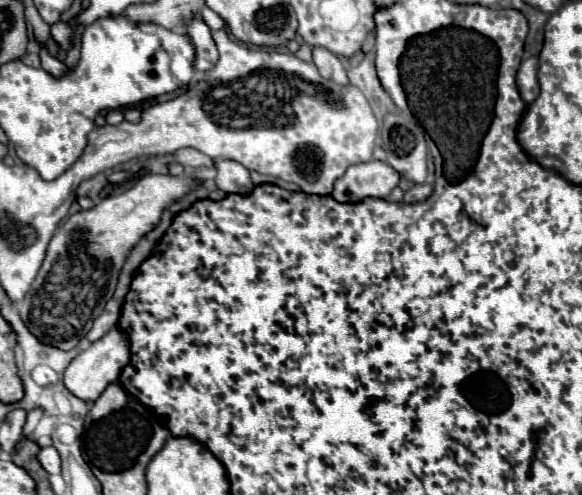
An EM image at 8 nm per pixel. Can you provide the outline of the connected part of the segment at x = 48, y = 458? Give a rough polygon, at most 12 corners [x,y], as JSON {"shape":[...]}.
{"shape":[[54,447],[38,453],[48,473],[60,473],[60,455]]}

